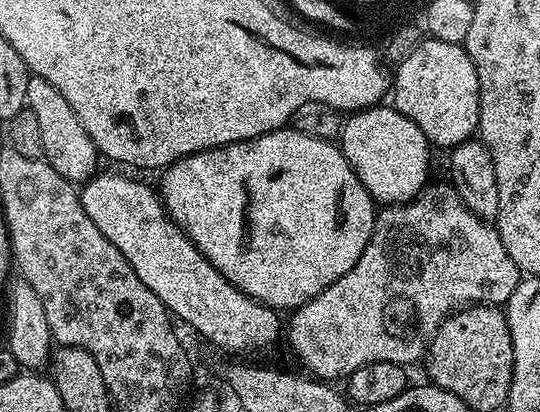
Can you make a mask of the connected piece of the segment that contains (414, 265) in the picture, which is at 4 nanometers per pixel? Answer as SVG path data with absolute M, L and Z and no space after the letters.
M428 184L424 186L418 196L412 198L409 202L384 205L375 215L373 236L369 240L365 252L361 252L361 260L357 260L357 264L353 264L353 268L349 268L349 272L345 272L345 276L341 276L341 280L329 284L329 288L325 288L317 296L313 296L313 300L309 300L305 305L290 311L288 318L291 319L288 322L286 319L285 322L285 342L287 338L292 352L295 353L296 360L304 366L302 369L308 375L320 380L335 380L331 378L346 380L350 378L353 372L357 372L357 368L368 366L374 362L388 362L394 366L410 367L410 362L415 362L418 358L420 361L426 355L431 338L437 332L440 324L450 314L454 314L456 310L466 308L472 304L502 307L509 300L509 296L513 296L513 292L520 284L521 272L517 268L517 264L513 264L513 256L509 256L509 252L505 250L505 244L501 240L498 229L490 221L477 217L461 200L461 196L456 192L454 185L446 185L434 186L434 184Z

